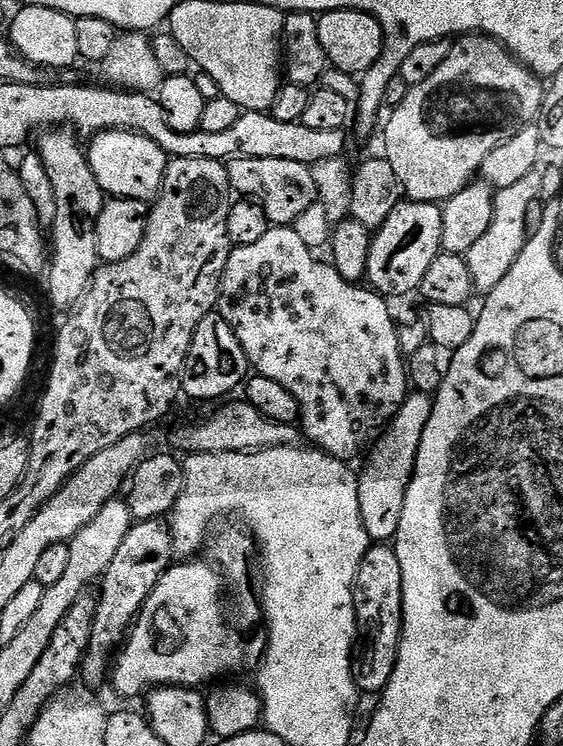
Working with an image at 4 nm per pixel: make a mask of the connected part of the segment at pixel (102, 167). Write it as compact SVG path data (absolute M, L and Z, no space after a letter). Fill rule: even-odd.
M101 132L91 137L86 155L98 178L98 186L109 197L130 198L145 202L155 201L164 187L164 175L168 169L170 157L150 138L137 132Z

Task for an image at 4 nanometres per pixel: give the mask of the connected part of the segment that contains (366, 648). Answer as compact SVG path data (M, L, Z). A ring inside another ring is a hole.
M373 543L358 566L352 587L356 611L356 646L352 650L352 673L361 693L383 693L394 674L400 653L400 635L404 629L402 566L398 566L395 547Z

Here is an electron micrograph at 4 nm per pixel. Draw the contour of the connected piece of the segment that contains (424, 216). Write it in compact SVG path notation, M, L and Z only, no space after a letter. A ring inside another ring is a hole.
M405 199L393 210L390 218L386 218L384 225L375 229L370 245L367 283L385 298L416 292L430 262L440 255L441 242L441 205Z

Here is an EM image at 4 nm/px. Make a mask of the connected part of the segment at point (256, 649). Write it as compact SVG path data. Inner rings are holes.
M243 527L240 528L213 531L203 545L202 554L173 563L160 575L111 665L110 684L112 680L112 688L118 695L143 697L149 690L161 686L196 688L207 680L219 681L231 677L228 676L231 672L244 672L259 665L268 648L268 634L264 609L248 573L248 559L254 556L254 541Z

